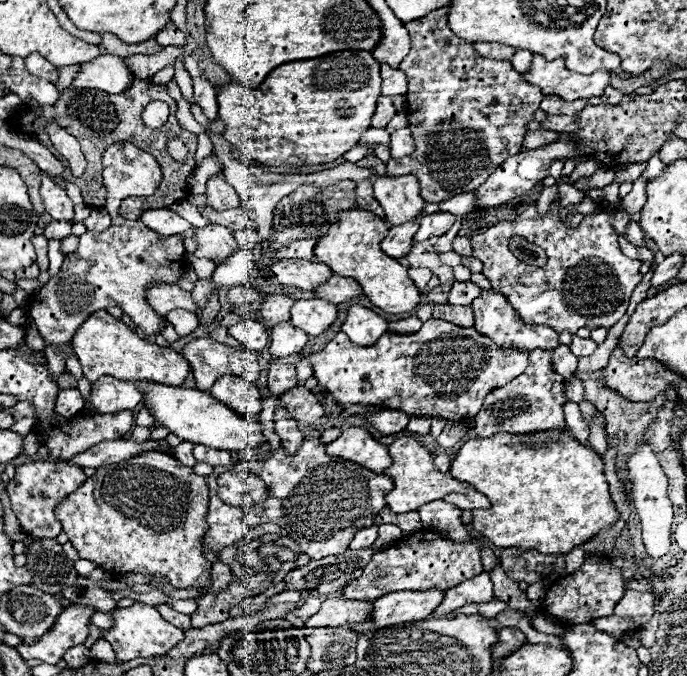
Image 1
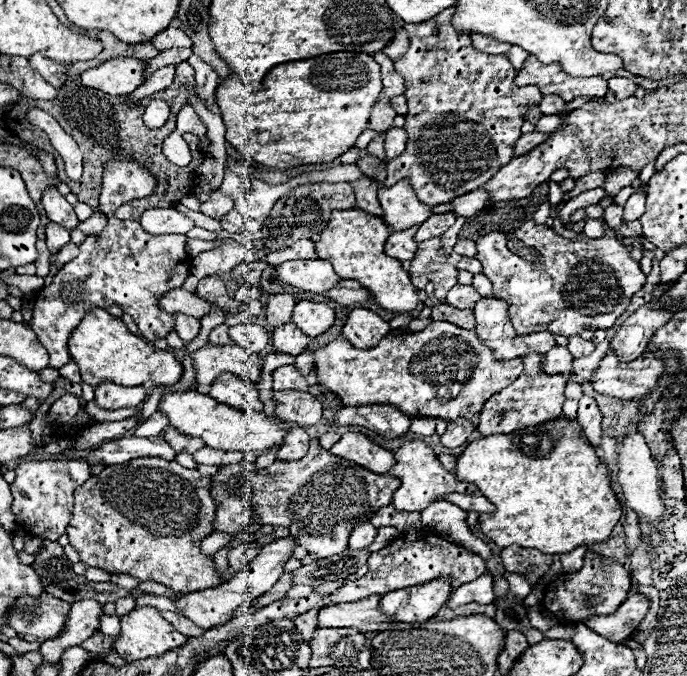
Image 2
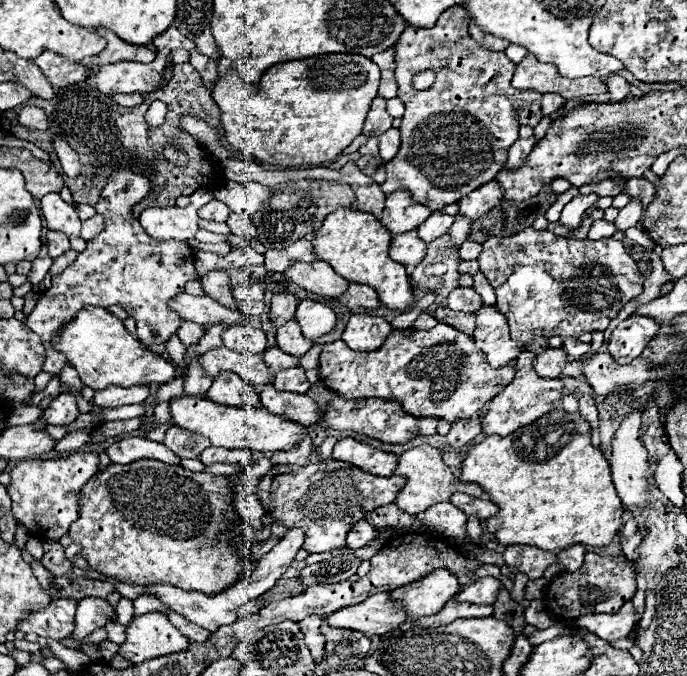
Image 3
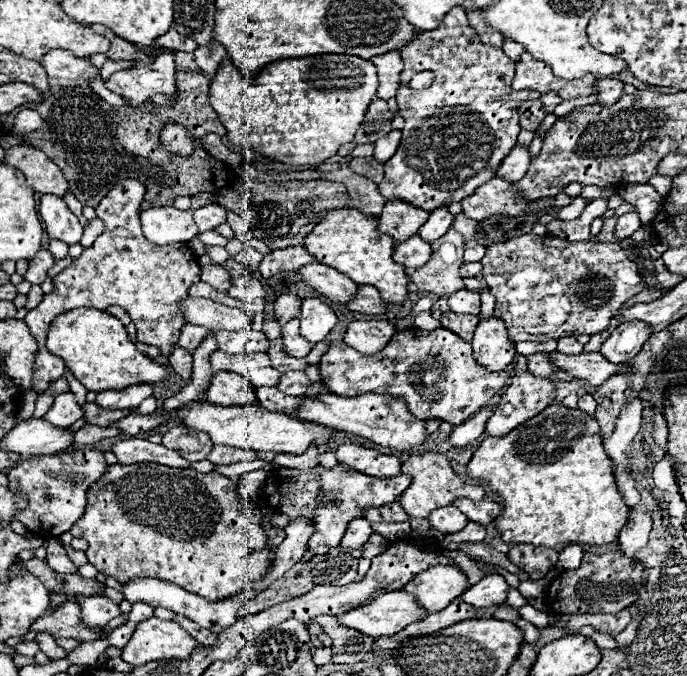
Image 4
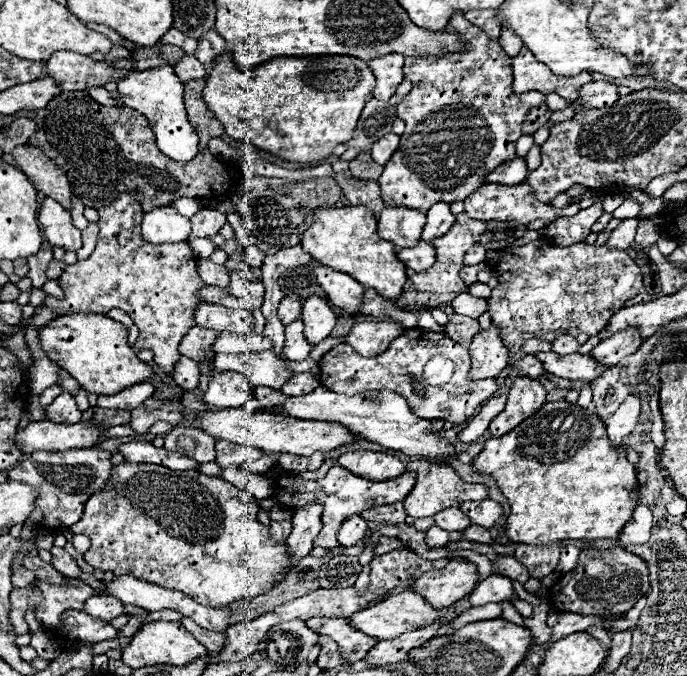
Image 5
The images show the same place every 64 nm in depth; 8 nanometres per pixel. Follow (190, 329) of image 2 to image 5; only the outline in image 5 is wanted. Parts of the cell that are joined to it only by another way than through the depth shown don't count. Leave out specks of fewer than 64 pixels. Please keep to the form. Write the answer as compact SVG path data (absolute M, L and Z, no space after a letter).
M194 326L182 338L182 342L180 342L180 354L188 356L190 360L194 360L194 362L200 364L200 362L206 360L206 350L216 342L216 338L218 338L216 330Z

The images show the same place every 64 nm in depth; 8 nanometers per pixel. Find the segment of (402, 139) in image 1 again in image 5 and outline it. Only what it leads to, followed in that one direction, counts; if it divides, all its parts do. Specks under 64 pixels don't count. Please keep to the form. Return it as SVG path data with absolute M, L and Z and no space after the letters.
M390 132L390 134L382 136L382 138L372 146L372 158L384 166L384 162L388 162L388 160L392 158L392 154L396 152L398 142L400 142L400 136L398 136L398 134L392 134L392 132Z

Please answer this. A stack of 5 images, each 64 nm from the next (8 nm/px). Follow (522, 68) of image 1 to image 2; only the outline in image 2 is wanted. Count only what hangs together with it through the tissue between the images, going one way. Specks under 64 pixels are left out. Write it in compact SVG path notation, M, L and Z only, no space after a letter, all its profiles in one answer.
M512 46L512 48L510 48L510 54L508 54L508 60L512 62L514 68L520 68L520 64L522 64L528 56L530 56L530 54L528 54L526 50L522 50L520 46Z

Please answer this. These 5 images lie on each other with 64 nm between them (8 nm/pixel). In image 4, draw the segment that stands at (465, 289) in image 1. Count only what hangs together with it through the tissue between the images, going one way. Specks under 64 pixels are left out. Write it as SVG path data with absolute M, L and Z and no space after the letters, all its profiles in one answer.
M458 290L448 298L448 302L456 314L474 314L474 316L480 314L480 294L476 292Z

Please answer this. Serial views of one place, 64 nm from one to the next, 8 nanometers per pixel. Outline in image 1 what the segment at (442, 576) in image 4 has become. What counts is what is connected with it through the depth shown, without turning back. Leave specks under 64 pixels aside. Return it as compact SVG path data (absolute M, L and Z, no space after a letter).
M438 588L390 592L374 600L372 622L378 628L386 628L402 622L420 622L428 618L442 600L444 600L444 590Z

